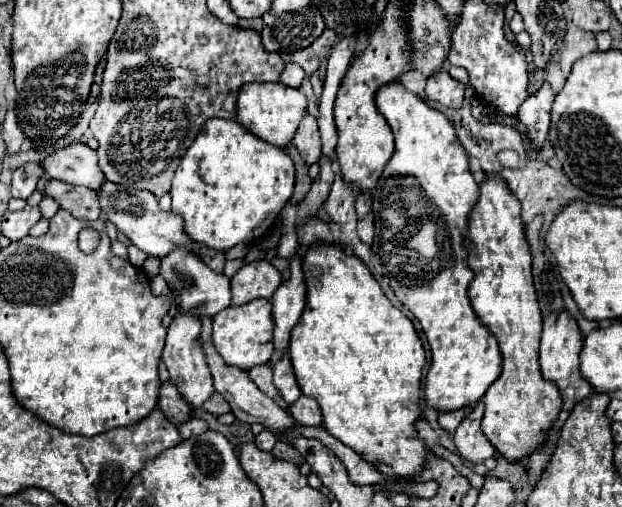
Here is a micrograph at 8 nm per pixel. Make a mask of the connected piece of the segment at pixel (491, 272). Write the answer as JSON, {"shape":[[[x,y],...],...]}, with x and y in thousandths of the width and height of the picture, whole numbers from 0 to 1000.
{"shape":[[[785,345],[781,357],[772,365],[772,393],[759,412],[756,456],[749,464],[749,491],[752,491],[752,523],[762,535],[762,550],[752,566],[756,598],[765,621],[772,625],[772,633],[778,633],[788,657],[797,665],[810,704],[807,740],[788,759],[788,767],[775,787],[781,799],[775,826],[775,854],[785,862],[794,886],[804,897],[810,897],[817,909],[839,909],[855,893],[862,893],[878,874],[881,850],[891,842],[904,811],[904,779],[897,763],[878,751],[868,736],[865,680],[871,653],[871,617],[855,562],[855,503],[849,475],[842,467],[842,440],[836,432],[833,393],[820,381],[820,373],[814,373],[814,357],[807,357],[807,349]]]}

